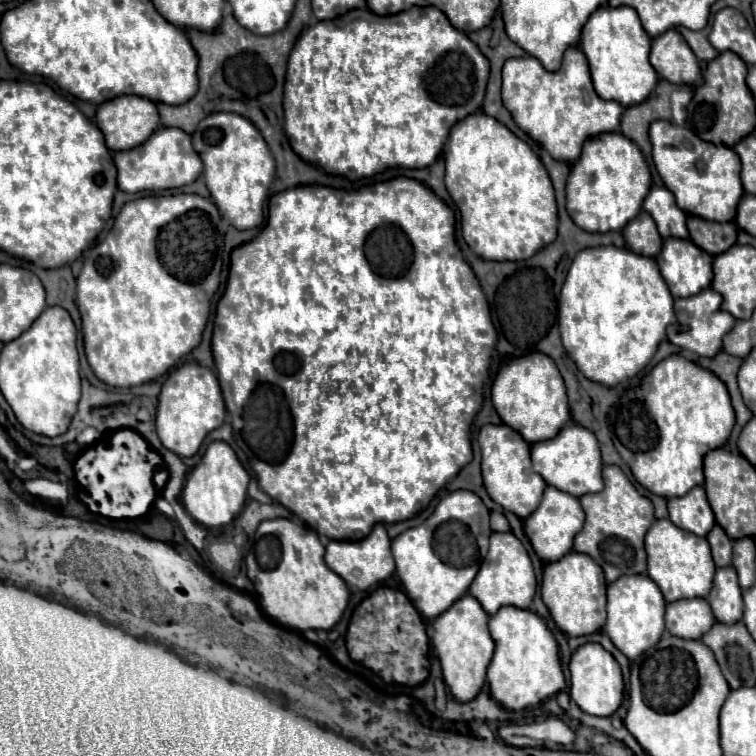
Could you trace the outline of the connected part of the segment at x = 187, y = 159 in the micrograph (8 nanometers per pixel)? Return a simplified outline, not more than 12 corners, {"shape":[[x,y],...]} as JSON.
{"shape":[[158,128],[114,152],[124,192],[186,186],[202,172],[192,138]]}

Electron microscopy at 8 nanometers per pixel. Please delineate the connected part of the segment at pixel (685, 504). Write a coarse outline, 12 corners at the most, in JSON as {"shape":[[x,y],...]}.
{"shape":[[702,486],[668,498],[678,528],[706,536],[714,514]]}

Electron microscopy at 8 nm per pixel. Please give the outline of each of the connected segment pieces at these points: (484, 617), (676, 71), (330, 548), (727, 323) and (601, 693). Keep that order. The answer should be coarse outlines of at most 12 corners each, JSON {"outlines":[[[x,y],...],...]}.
{"outlines":[[[466,594],[434,620],[432,646],[458,702],[486,682],[488,614]],[[678,30],[652,40],[650,62],[672,84],[692,84],[698,60]],[[384,524],[358,542],[330,540],[326,564],[368,590],[394,572]],[[706,288],[676,298],[668,340],[714,356],[736,322]],[[602,644],[570,658],[570,698],[588,714],[622,704],[624,678]]]}

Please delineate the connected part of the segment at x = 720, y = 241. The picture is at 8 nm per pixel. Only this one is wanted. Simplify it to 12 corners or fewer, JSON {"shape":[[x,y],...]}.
{"shape":[[688,216],[690,240],[716,256],[736,244],[732,222]]}

